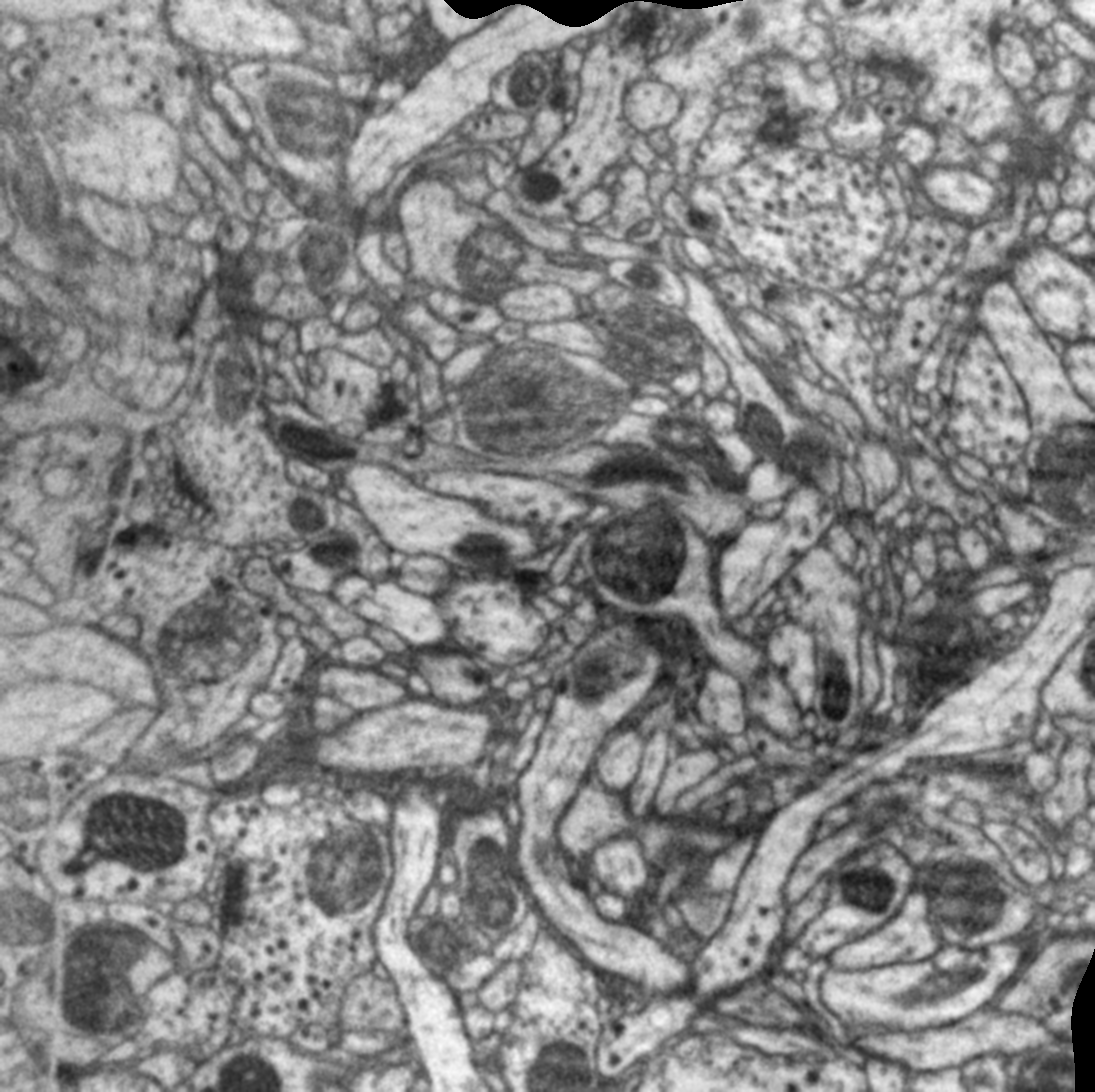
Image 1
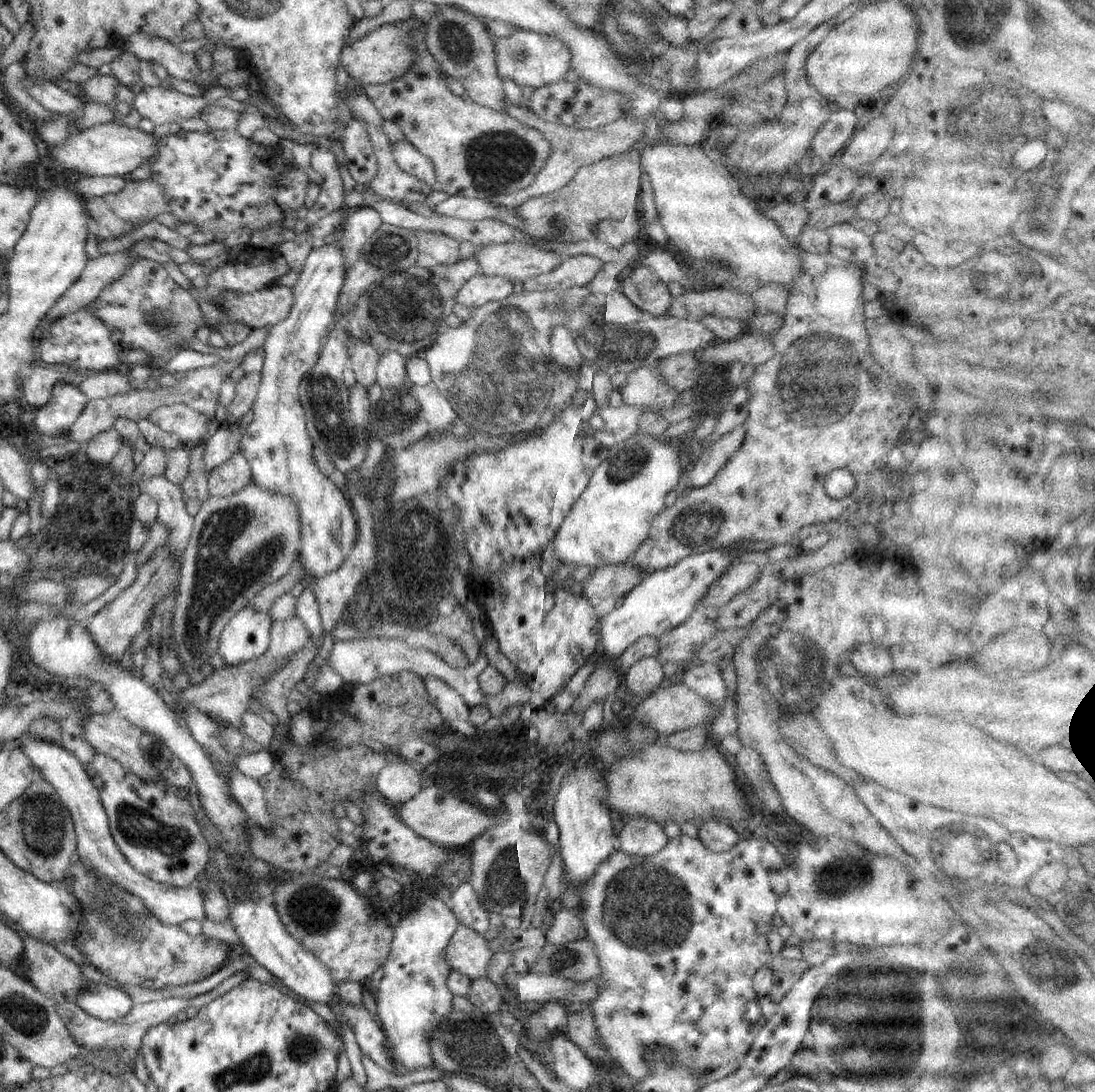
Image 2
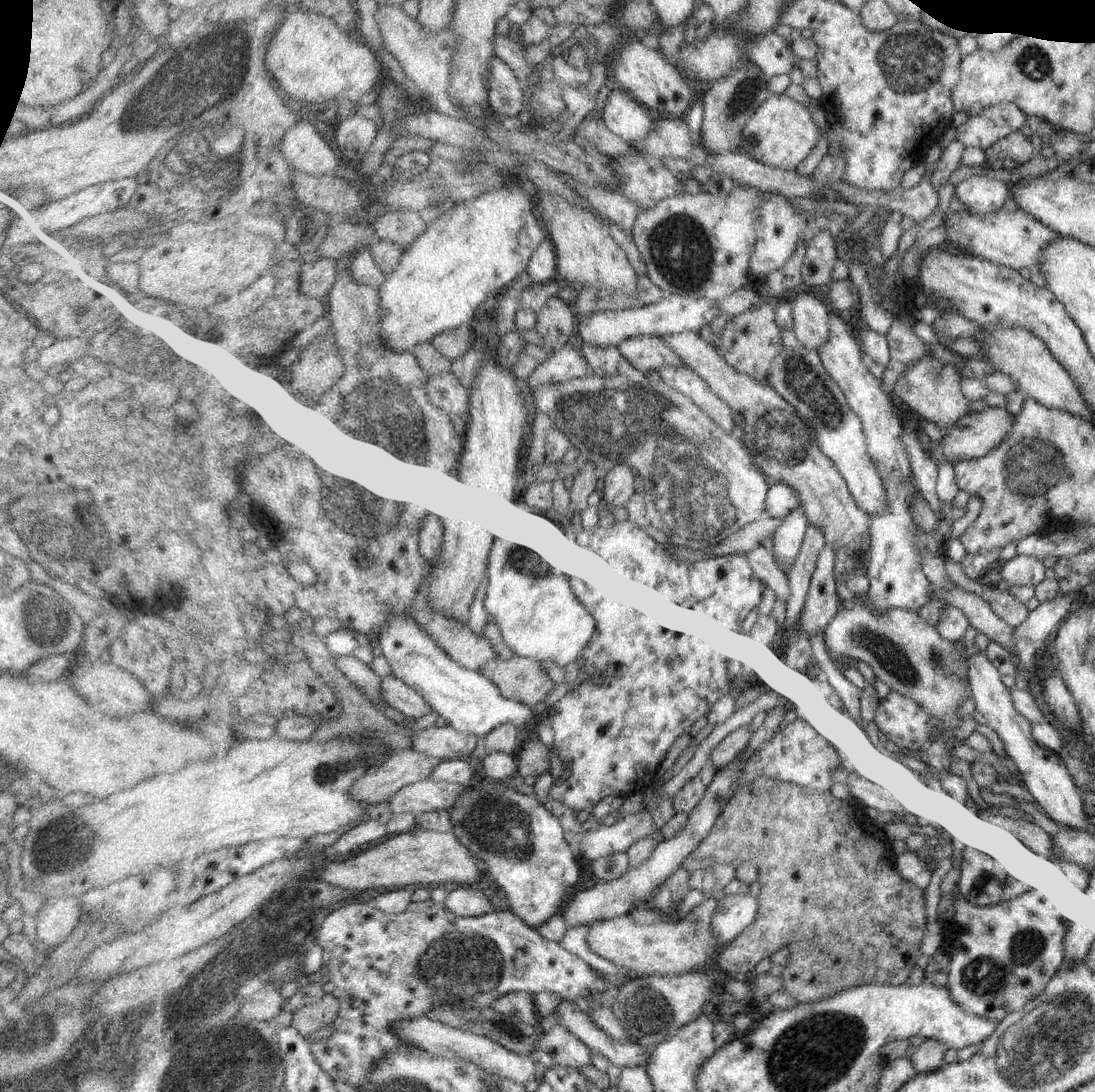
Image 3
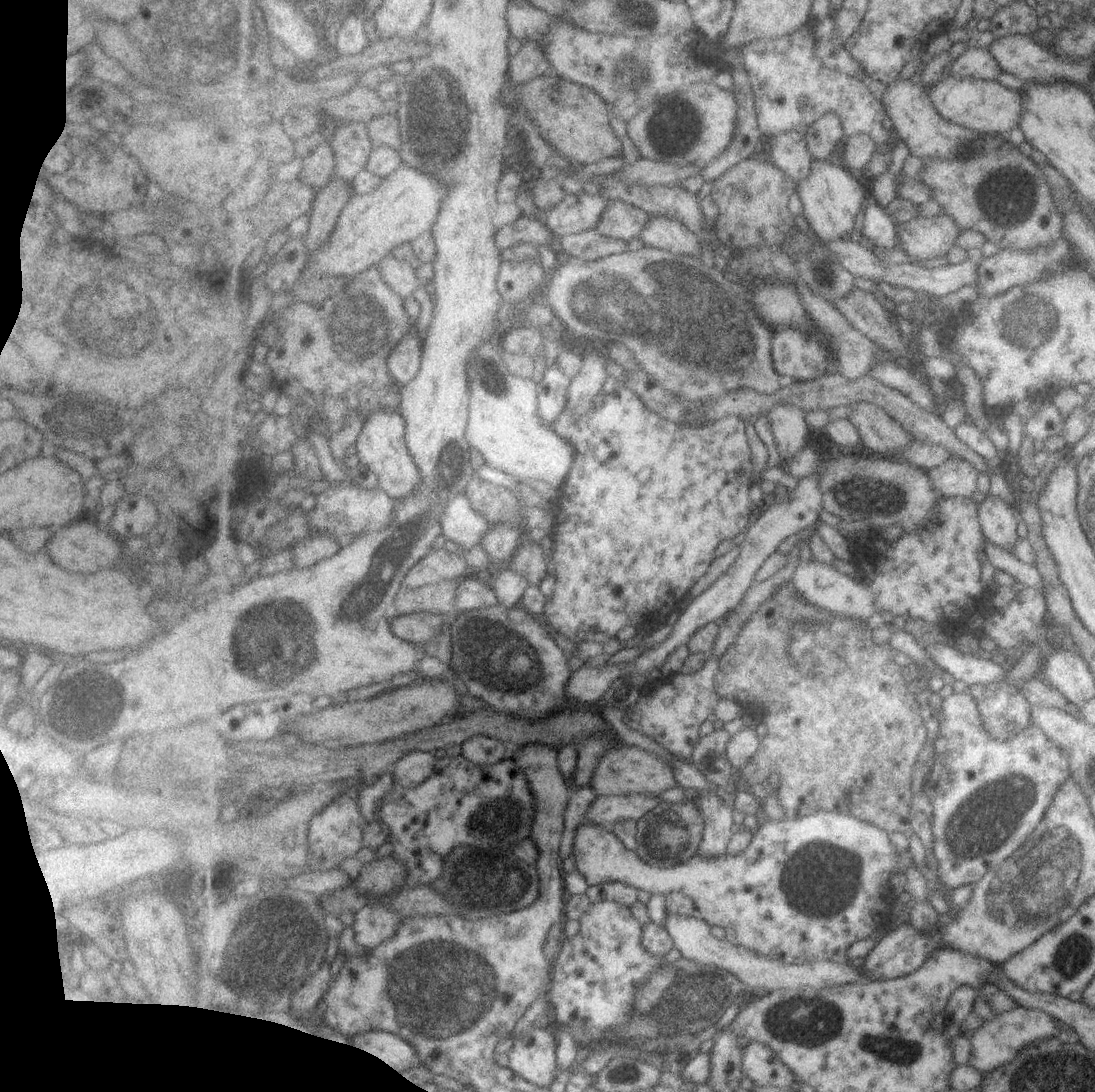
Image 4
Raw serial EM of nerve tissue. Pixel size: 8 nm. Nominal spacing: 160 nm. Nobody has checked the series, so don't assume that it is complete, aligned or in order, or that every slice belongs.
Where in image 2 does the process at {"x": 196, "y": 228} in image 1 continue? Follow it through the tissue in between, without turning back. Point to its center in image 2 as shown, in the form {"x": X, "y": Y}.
{"x": 845, "y": 242}

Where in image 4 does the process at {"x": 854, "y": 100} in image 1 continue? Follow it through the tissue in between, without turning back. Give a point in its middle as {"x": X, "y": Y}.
{"x": 979, "y": 64}

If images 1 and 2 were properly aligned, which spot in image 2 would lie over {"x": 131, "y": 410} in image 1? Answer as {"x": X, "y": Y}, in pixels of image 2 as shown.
{"x": 957, "y": 396}

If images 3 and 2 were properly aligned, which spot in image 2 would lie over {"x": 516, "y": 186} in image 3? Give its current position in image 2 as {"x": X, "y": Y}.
{"x": 674, "y": 168}

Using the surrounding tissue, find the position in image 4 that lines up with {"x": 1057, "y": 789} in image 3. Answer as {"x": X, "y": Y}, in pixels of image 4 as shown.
{"x": 1060, "y": 652}

